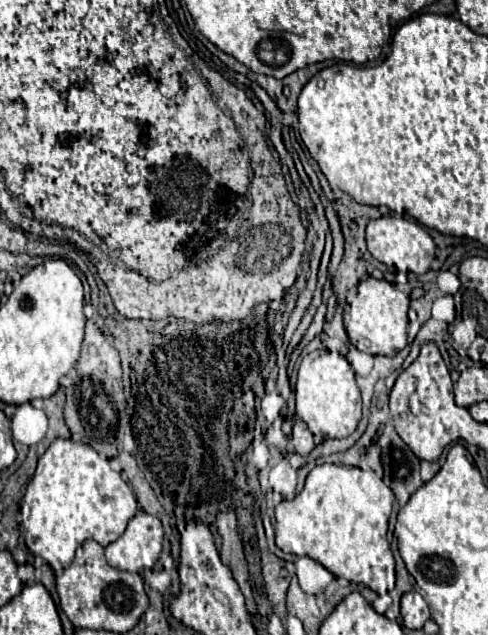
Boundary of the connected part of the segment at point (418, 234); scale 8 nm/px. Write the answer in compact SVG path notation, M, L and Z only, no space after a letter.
M403 215L382 216L380 219L370 221L366 227L366 241L368 241L368 251L372 253L374 259L378 259L388 267L396 267L398 271L404 273L422 275L430 269L436 257L436 245L428 235L428 231L420 223Z

